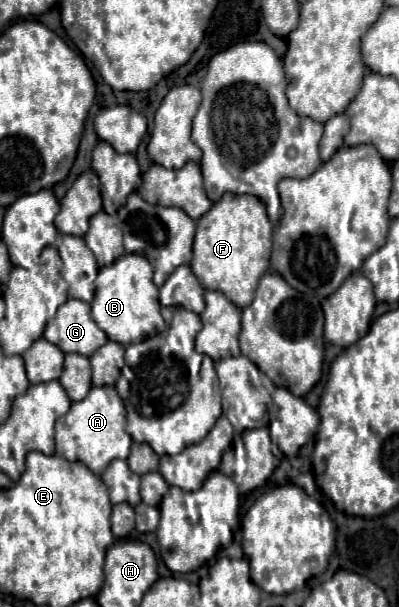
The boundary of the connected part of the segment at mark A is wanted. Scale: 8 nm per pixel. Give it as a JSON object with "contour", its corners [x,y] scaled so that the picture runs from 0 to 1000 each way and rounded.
{"contour":[[[231,638],[226,647],[206,661],[180,664],[175,677],[140,697],[140,746],[150,753],[165,753],[170,759],[201,759],[231,779],[251,783],[281,756],[316,756],[326,746],[331,723],[311,703],[316,703],[316,674],[311,674],[311,661],[296,654],[291,641],[286,638]]]}

